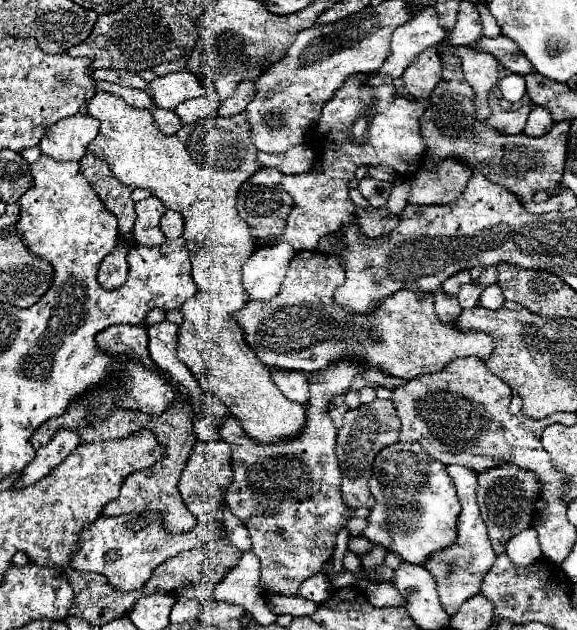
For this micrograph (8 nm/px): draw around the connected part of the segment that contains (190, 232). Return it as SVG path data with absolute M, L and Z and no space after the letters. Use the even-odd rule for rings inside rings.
M101 93L87 103L87 113L95 119L99 119L101 129L99 135L89 143L89 151L97 157L105 159L113 171L113 175L131 187L143 187L149 189L155 197L159 197L167 209L179 211L185 215L185 239L193 239L197 249L191 255L191 277L199 289L199 295L189 299L181 311L183 311L183 323L181 323L181 337L179 337L179 359L189 367L193 377L201 383L201 387L207 393L217 395L231 411L231 415L241 423L243 431L257 439L259 443L273 443L285 437L295 437L305 425L305 407L299 403L289 401L279 387L273 383L269 369L257 359L257 355L245 345L245 337L241 327L231 319L233 313L241 311L247 305L247 293L241 283L241 267L245 259L253 253L251 233L249 225L237 215L235 199L237 189L241 183L251 177L255 171L261 169L257 161L257 149L251 143L249 125L245 123L245 115L233 115L233 117L213 117L203 119L193 125L183 125L177 135L163 135L155 121L151 111L145 109L133 109L127 105L121 97Z

